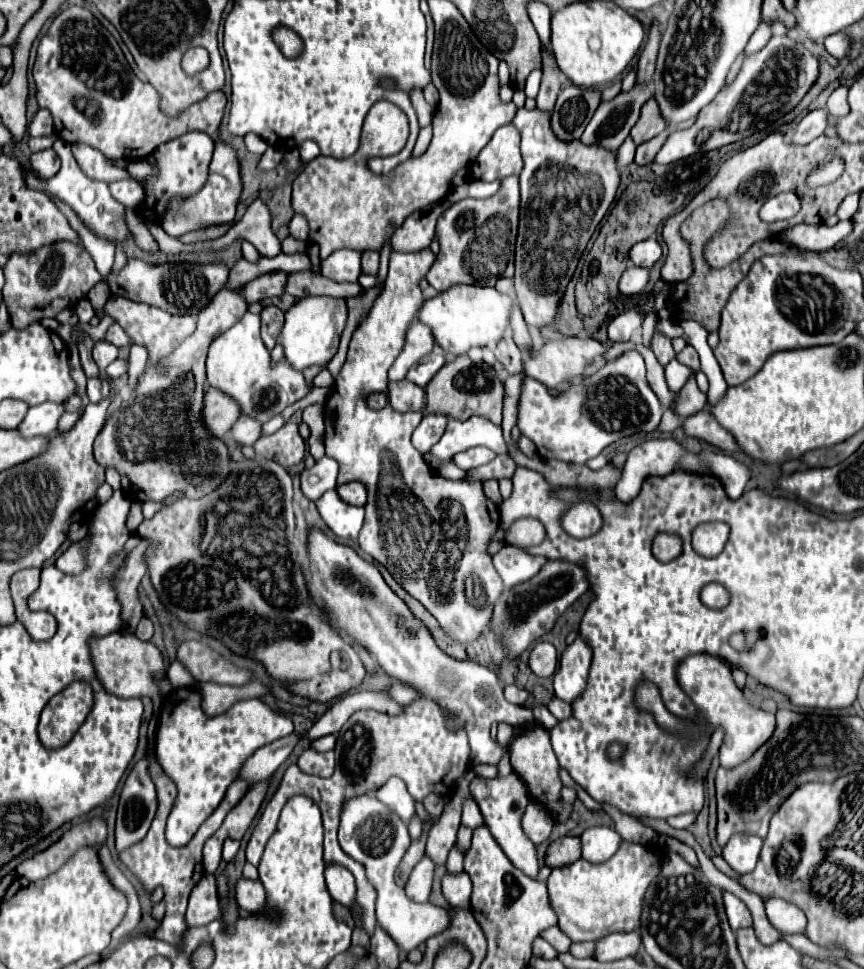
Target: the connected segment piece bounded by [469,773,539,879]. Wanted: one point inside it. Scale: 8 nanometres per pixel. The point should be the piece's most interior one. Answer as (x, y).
(502, 800)

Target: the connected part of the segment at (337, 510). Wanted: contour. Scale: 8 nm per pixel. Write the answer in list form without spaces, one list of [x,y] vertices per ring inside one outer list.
[[[327,491],[321,495],[321,499],[315,501],[319,515],[327,523],[327,527],[341,539],[357,539],[359,531],[363,527],[363,507],[355,507],[349,503],[343,503],[343,499],[337,495],[337,491]]]

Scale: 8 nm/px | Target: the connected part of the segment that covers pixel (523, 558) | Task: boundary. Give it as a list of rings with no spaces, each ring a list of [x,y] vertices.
[[[501,531],[493,535],[493,541],[489,543],[489,553],[493,555],[493,565],[501,575],[505,587],[515,587],[517,583],[525,583],[527,579],[533,579],[547,563],[547,559],[541,555],[533,557],[513,545],[505,545],[501,539]]]

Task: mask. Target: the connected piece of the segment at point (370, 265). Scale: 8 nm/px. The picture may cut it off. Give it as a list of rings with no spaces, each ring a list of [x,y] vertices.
[[[377,251],[362,252],[361,270],[363,274],[377,275],[377,271],[379,271],[379,253]]]

